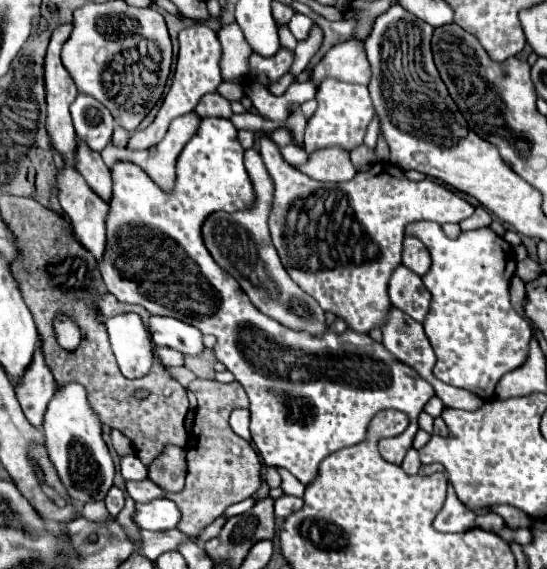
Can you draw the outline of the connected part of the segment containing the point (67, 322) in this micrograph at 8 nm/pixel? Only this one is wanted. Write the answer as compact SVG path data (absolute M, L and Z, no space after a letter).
M58 313L54 317L54 333L56 333L56 341L58 345L68 351L68 353L74 353L82 341L82 335L80 335L80 327L78 323L68 317L68 315L62 315Z

